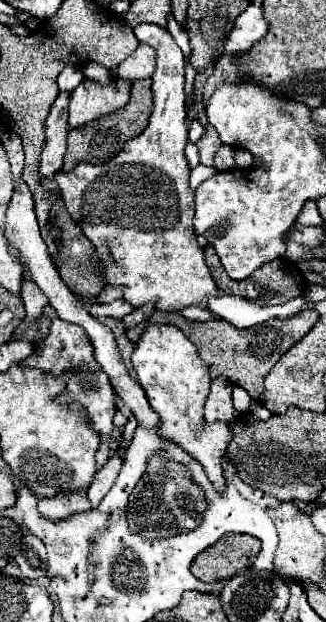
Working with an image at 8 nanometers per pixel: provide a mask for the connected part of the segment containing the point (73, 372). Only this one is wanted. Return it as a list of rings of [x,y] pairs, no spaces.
[[[46,304],[44,306],[44,314],[52,318],[52,326],[50,326],[50,332],[42,344],[42,352],[34,356],[28,356],[24,360],[26,366],[32,366],[32,368],[42,368],[42,370],[48,370],[52,374],[62,374],[62,372],[68,372],[68,384],[66,384],[66,392],[58,398],[58,402],[62,404],[68,404],[68,402],[78,402],[82,404],[86,410],[88,410],[88,416],[94,424],[94,430],[98,434],[110,434],[114,424],[112,424],[112,416],[116,412],[116,394],[112,390],[112,384],[108,380],[108,376],[102,372],[100,364],[94,360],[94,352],[92,352],[92,346],[90,346],[90,340],[86,338],[84,330],[80,326],[74,326],[74,324],[68,324],[64,320],[58,320],[58,316],[54,314],[54,310]]]

